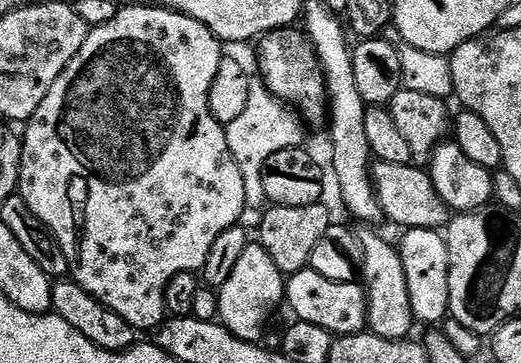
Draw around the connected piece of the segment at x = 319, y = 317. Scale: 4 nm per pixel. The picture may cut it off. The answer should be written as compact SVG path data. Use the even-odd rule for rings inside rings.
M310 268L294 273L286 280L285 301L296 320L315 323L315 327L323 327L334 335L362 332L369 320L369 302L357 281L335 283L335 279L326 279Z

